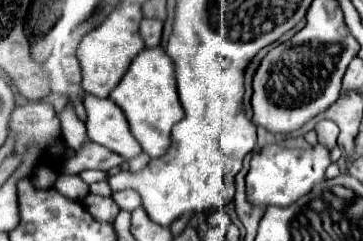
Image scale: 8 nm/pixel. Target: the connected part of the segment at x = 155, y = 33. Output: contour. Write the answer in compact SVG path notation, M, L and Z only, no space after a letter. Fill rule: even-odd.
M143 19L141 21L141 37L147 47L157 47L161 43L163 21L161 19Z

